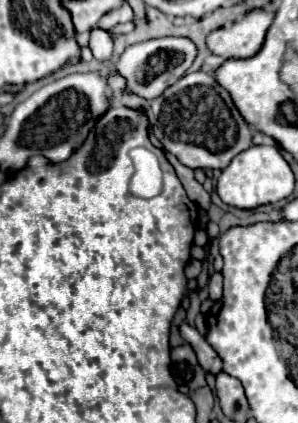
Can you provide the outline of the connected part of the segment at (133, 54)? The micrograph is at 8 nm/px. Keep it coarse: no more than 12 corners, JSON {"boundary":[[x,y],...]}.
{"boundary":[[164,36],[126,48],[114,68],[148,100],[176,84],[196,44]]}

